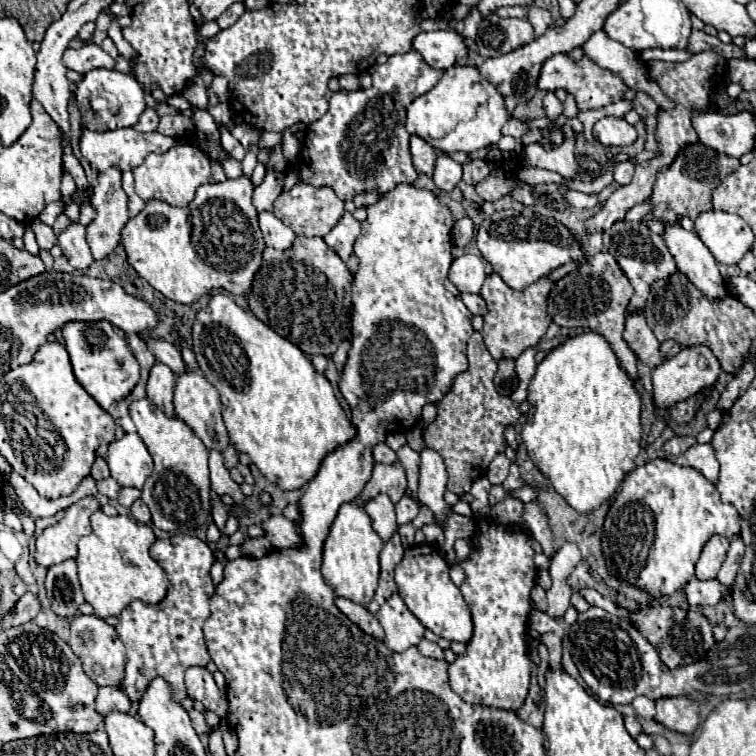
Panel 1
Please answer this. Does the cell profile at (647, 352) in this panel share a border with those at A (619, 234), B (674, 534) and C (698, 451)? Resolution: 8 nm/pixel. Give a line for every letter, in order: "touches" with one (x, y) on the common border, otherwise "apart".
A: touches (633, 311)
B: apart
C: apart

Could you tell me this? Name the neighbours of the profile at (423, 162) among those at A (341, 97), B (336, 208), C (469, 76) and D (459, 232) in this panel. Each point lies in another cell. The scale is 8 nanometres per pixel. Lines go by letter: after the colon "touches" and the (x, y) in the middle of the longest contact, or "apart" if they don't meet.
A: touches (411, 156)
B: apart
C: touches (425, 141)
D: apart

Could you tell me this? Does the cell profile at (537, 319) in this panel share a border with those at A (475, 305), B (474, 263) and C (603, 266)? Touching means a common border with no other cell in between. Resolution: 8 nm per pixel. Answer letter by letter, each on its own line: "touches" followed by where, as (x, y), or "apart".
A: touches (485, 303)
B: touches (481, 284)
C: touches (547, 304)

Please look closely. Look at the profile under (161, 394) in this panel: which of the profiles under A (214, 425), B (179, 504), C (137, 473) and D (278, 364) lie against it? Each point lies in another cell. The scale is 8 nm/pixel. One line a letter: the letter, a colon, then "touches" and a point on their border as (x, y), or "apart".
A: touches (173, 396)
B: touches (160, 408)
C: apart
D: apart

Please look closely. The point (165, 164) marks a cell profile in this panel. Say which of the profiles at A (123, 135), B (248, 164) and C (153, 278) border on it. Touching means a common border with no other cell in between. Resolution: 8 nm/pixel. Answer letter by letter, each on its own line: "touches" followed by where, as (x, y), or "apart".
A: touches (156, 153)
B: apart
C: touches (168, 203)

